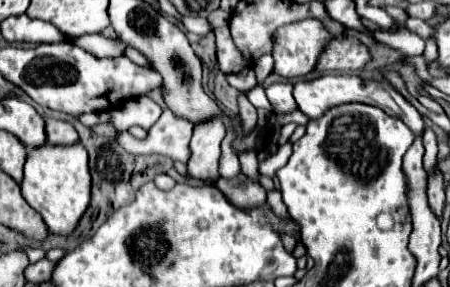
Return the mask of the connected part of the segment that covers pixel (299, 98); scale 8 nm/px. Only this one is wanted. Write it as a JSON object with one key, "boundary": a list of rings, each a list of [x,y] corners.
{"boundary":[[[325,75],[325,77],[317,77],[313,81],[299,81],[293,85],[293,99],[297,103],[297,111],[301,111],[303,115],[307,115],[309,119],[319,119],[327,109],[339,105],[339,103],[367,103],[367,105],[377,105],[381,107],[383,111],[391,113],[393,117],[399,117],[411,131],[413,135],[417,137],[423,129],[425,129],[425,123],[419,115],[419,111],[409,103],[405,101],[403,95],[399,95],[393,87],[381,87],[373,81],[363,81],[355,75]]]}

